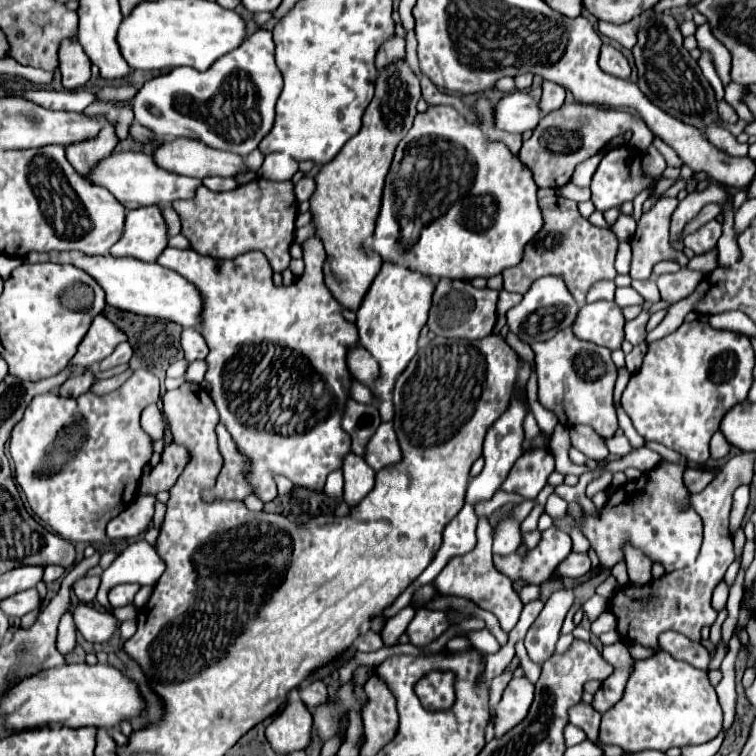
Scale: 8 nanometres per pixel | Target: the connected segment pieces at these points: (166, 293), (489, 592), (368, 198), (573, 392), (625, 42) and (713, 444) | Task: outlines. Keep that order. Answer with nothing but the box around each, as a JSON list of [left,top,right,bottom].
[[26,251,204,327],[432,517,520,633],[310,63,420,311],[532,327,618,437],[598,21,638,49],[710,431,730,461]]

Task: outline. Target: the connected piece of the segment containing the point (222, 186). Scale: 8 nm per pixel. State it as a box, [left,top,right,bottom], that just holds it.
[204,177,240,193]

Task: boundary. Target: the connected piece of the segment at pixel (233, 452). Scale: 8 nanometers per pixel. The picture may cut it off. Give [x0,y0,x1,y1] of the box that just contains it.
[212,425,252,499]

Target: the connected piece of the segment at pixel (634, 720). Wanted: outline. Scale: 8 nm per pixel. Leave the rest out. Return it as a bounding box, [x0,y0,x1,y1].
[600,651,722,753]

